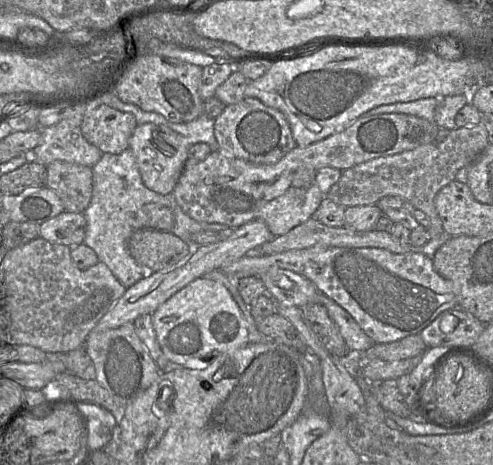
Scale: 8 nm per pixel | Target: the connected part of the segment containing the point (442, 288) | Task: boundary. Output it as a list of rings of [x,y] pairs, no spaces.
[[[314,246],[267,256],[245,255],[219,270],[241,279],[257,276],[272,266],[310,280],[345,309],[375,343],[391,343],[420,334],[440,313],[460,308],[452,283],[436,272],[432,258],[420,250],[395,254],[381,248]]]

